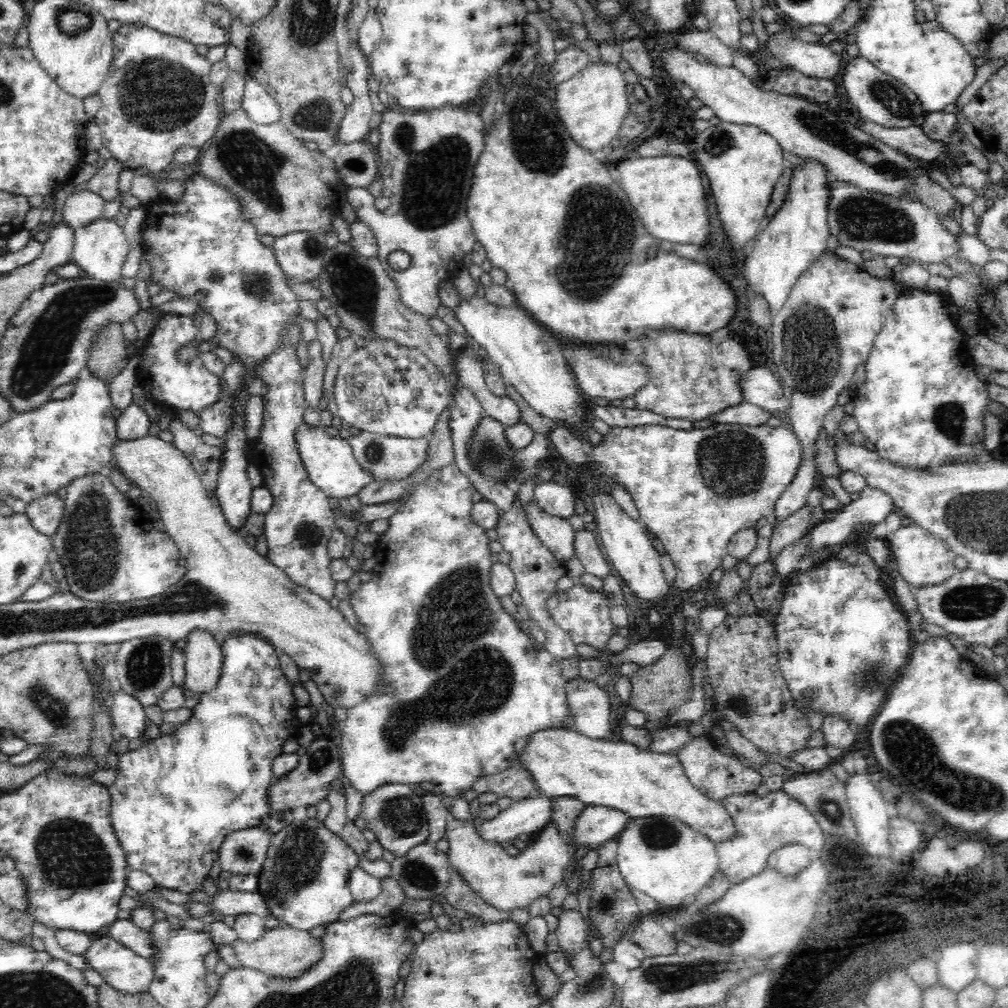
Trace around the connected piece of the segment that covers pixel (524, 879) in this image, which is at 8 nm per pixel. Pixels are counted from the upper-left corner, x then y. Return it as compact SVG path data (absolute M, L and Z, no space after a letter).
M447 818L446 836L449 842L447 853L449 865L460 877L468 881L476 892L490 907L510 912L516 907L528 907L539 897L548 897L552 889L568 873L566 866L570 863L570 852L559 833L555 823L548 823L540 831L538 838L516 855L500 846L479 837L478 828L467 821Z

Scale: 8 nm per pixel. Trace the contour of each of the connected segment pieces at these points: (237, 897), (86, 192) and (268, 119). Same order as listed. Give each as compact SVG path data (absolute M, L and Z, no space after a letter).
M224 890L218 892L210 900L210 908L224 914L224 916L240 914L257 914L261 917L270 915L268 903L258 891L242 893L239 891Z
M78 189L66 197L62 221L76 230L102 217L104 205L104 199L98 193L90 189Z
M250 76L245 80L241 106L249 114L250 119L262 126L278 123L280 120L278 103L255 78Z

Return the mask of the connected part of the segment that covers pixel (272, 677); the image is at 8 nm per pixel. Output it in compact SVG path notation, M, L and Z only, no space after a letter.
M232 631L221 644L223 663L220 670L218 682L209 691L203 691L198 704L192 709L190 718L179 723L174 728L172 734L162 734L158 738L148 739L145 745L138 750L122 752L118 756L118 769L116 782L114 782L113 795L111 796L112 819L114 834L121 842L122 849L126 853L126 863L128 870L141 870L146 872L156 884L156 887L170 888L170 890L184 892L190 895L194 890L202 890L202 882L206 880L214 860L218 858L222 842L229 834L244 831L250 828L260 827L264 818L269 817L269 789L273 785L273 763L274 760L283 754L282 744L288 738L295 737L295 733L303 725L296 715L299 706L296 703L294 693L292 693L292 683L290 683L282 668L278 663L278 650L266 639L264 635L259 635L252 631Z

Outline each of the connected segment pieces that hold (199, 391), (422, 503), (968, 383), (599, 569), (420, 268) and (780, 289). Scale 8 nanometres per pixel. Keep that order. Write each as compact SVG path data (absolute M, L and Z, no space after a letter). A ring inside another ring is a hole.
M176 313L163 314L158 325L147 335L147 344L143 349L139 382L148 388L154 401L174 409L194 411L198 417L204 408L219 401L221 378L204 367L200 357L194 357L189 363L178 361L176 353L185 344L196 343L199 328L192 323L192 317Z
M455 458L446 466L431 471L421 483L415 483L401 498L396 512L388 518L390 528L378 535L374 555L377 563L370 571L372 580L362 583L356 591L351 592L349 602L358 617L358 622L364 624L368 630L365 632L368 636L368 648L375 654L379 663L379 674L375 676L374 688L346 711L341 733L342 745L339 746L343 765L342 777L346 777L354 789L360 791L363 796L386 783L414 786L429 782L438 788L444 797L462 797L465 792L473 790L473 786L482 777L503 772L516 764L529 745L530 737L540 730L558 727L567 718L565 686L568 679L563 675L559 661L553 654L546 652L544 646L542 650L534 648L532 636L528 636L528 631L513 618L513 614L504 611L500 605L500 597L494 594L493 587L490 586L490 566L493 565L491 540L486 535L486 528L474 522L472 517L474 492L472 481L458 468Z
M907 289L906 292L912 291L912 294L910 296L906 296L906 294L901 295L895 302L894 304L894 316L896 316L896 324L886 324L884 328L882 328L882 332L880 332L880 336L878 336L873 343L873 347L871 350L871 353L869 354L868 360L865 362L865 369L866 369L866 380L864 383L862 383L856 390L854 390L854 397L853 397L853 402L854 402L854 412L853 412L853 417L856 419L858 422L858 428L859 431L864 434L864 436L867 438L868 445L873 448L876 453L880 454L880 457L888 459L888 461L897 463L898 465L902 466L942 466L942 465L947 465L950 463L983 463L984 461L990 459L991 452L986 449L984 446L984 422L982 421L983 419L983 414L987 410L987 405L990 400L989 396L989 391L987 390L986 386L984 385L983 379L982 379L982 374L977 374L977 367L976 365L972 362L971 354L969 351L969 342L968 342L968 337L966 334L963 332L961 329L961 326L958 323L958 316L957 312L951 308L951 304L949 304L949 300L945 295L943 294L933 294L930 291L924 291L921 292L921 290L917 289Z
M577 526L574 543L575 557L581 561L586 573L601 579L610 574L609 562L606 562L606 557L598 546L595 532L587 532Z
M446 105L428 112L386 112L382 108L380 144L377 148L378 171L382 174L383 184L392 192L392 206L379 211L374 204L374 196L366 188L347 190L348 202L357 214L376 235L377 257L398 288L399 298L407 309L422 316L436 316L436 310L443 306L438 298L440 284L448 282L454 270L464 266L463 258L477 243L474 229L467 215L467 198L473 181L473 170L484 142L484 122L478 112L470 112L460 105ZM396 250L404 250L411 255L411 264L406 270L393 270L388 263L388 255Z
M805 157L805 164L802 166L798 164L789 167L791 181L785 201L757 236L754 250L744 262L742 275L748 281L749 289L766 298L773 314L784 307L798 278L826 252L828 244L831 243L827 219L832 193L829 169L821 159Z

